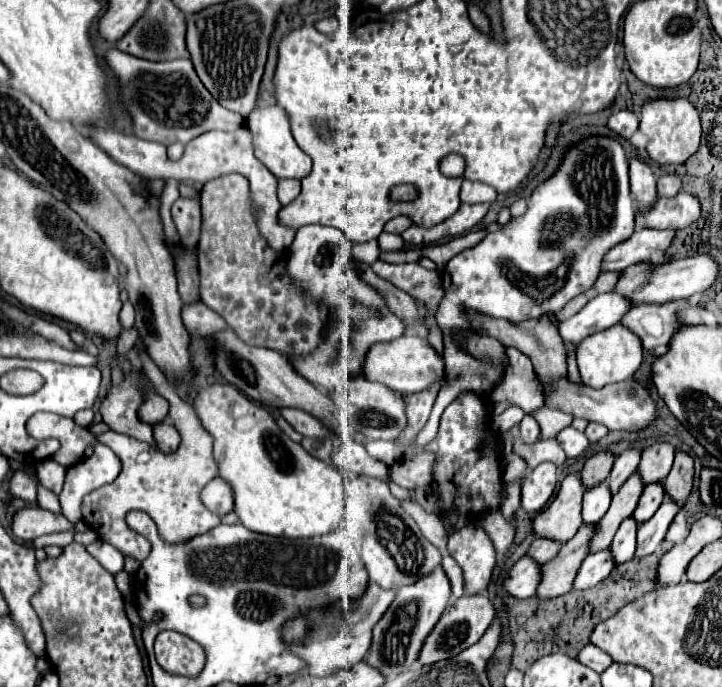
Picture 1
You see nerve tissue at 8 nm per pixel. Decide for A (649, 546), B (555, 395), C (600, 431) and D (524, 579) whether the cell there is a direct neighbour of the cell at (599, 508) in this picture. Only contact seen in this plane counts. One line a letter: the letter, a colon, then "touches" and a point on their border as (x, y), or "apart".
A: apart
B: apart
C: apart
D: apart

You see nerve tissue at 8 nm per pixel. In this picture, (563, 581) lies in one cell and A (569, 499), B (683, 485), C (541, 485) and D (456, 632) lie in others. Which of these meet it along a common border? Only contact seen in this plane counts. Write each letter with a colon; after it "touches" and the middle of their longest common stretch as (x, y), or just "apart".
A: touches (574, 535)
B: apart
C: apart
D: apart

